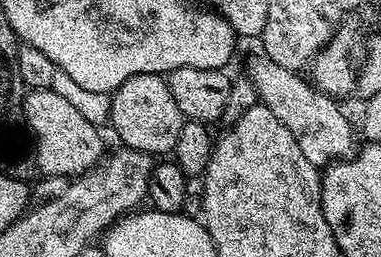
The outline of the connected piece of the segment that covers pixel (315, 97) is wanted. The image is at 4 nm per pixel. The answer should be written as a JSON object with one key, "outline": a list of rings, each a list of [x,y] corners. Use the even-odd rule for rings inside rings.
{"outline":[[[257,52],[248,60],[245,75],[253,82],[260,103],[272,110],[273,115],[289,129],[297,146],[301,146],[301,154],[305,154],[309,162],[326,166],[336,160],[345,160],[356,151],[355,132],[351,129],[350,118],[339,109],[340,101],[316,90],[310,79],[302,80],[296,69],[277,66],[277,62],[266,53]]]}

